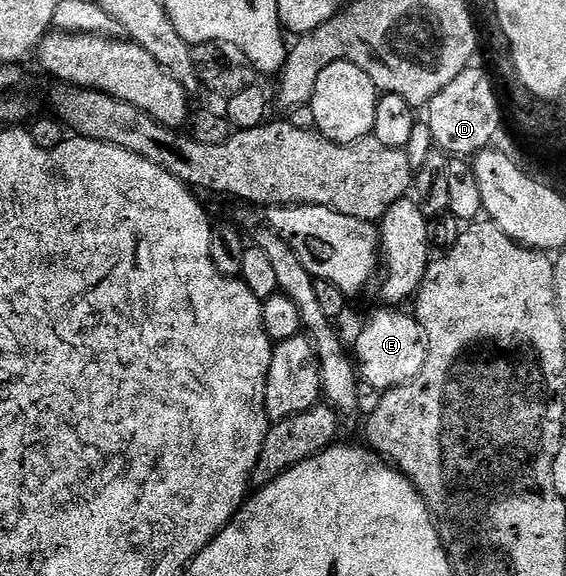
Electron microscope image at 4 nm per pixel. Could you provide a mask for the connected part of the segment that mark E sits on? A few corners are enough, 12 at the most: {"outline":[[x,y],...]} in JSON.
{"outline":[[401,309],[357,335],[360,378],[383,393],[427,361],[425,331]]}

